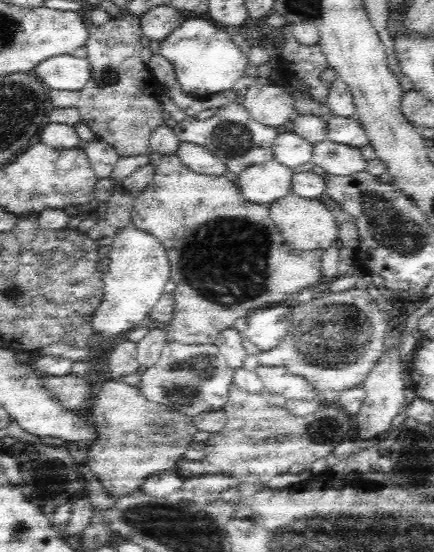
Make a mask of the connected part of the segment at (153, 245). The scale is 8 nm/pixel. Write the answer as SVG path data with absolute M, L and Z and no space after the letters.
M131 223L118 228L112 237L111 246L112 249L108 253L110 258L108 271L103 273L104 299L102 299L100 307L96 309L96 313L92 317L92 326L96 328L96 335L92 337L90 345L86 348L105 346L104 336L118 335L123 332L128 333L133 328L145 325L148 322L149 311L164 293L164 286L171 277L170 263L168 263L168 254L164 245L160 245L160 240L150 235L147 231L136 228L134 224Z

